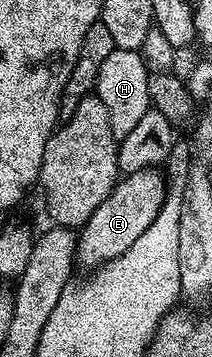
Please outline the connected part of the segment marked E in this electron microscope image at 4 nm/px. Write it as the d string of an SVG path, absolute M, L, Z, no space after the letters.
M152 168L123 174L115 183L109 196L101 200L97 212L93 212L93 216L89 216L87 223L78 231L77 262L80 267L83 265L98 268L104 262L113 261L139 239L141 232L145 232L145 228L153 224L153 220L157 220L157 212L161 212L163 201L169 193L168 183L163 183L159 172L158 169Z

